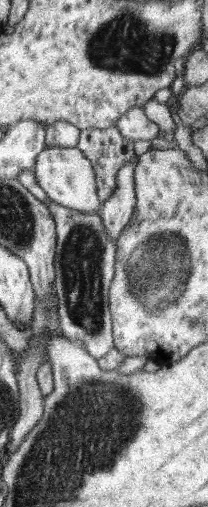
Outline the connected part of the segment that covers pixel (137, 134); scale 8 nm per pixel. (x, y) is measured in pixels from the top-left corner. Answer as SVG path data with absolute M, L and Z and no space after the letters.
M144 107L130 109L116 125L132 141L150 141L160 135L160 125L148 118Z

